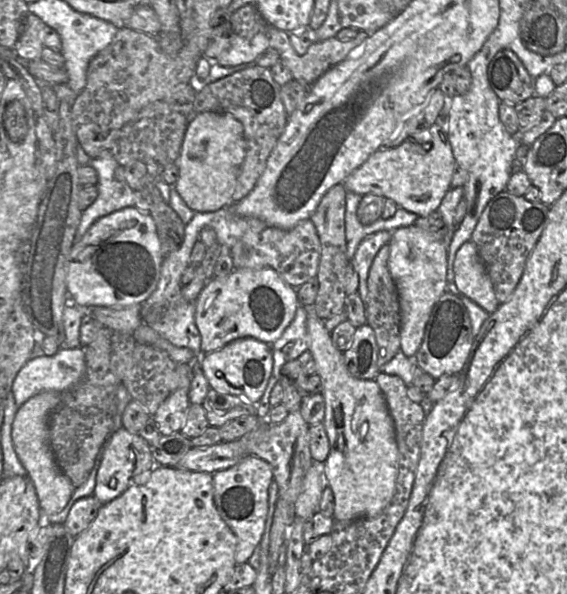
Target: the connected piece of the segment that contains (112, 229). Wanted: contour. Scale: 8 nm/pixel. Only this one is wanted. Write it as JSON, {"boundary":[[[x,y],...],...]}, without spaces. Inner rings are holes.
{"boundary":[[[136,206],[122,208],[97,219],[84,235],[73,243],[66,270],[68,295],[79,308],[141,304],[156,289],[162,261],[160,242],[150,213],[140,211]]]}

